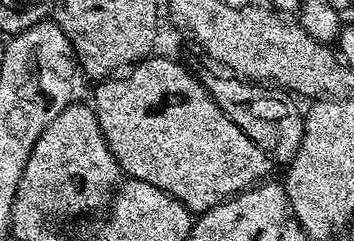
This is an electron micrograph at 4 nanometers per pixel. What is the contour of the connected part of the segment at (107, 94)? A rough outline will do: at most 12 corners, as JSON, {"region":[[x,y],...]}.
{"region":[[173,58],[98,81],[122,175],[194,216],[271,159]]}

